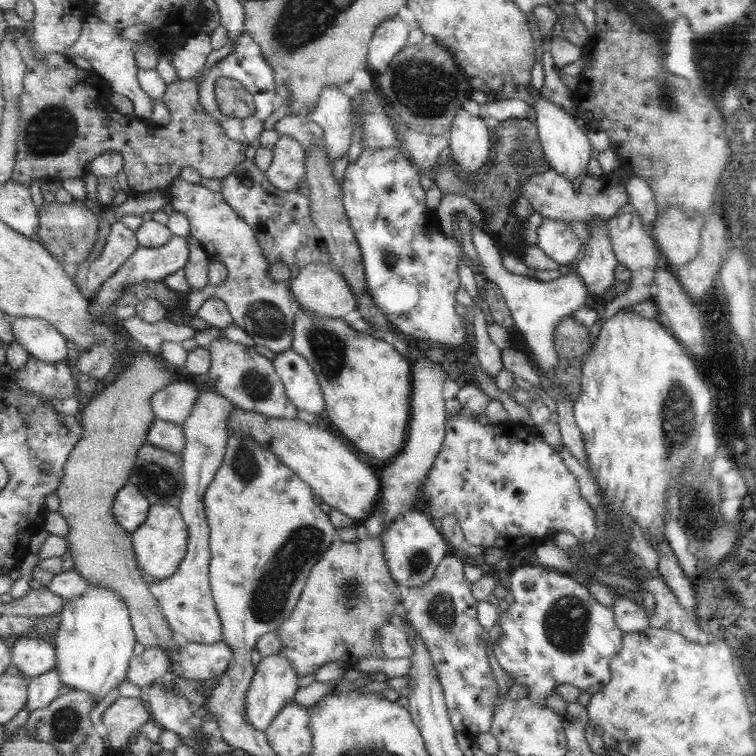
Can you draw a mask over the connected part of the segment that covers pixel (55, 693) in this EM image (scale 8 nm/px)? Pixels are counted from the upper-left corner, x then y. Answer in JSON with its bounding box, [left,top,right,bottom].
[28,670,66,712]

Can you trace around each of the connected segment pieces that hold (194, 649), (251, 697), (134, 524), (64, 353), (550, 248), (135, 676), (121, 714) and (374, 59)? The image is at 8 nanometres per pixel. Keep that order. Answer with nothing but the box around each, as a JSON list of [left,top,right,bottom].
[[179,640,233,680],[248,653,300,731],[113,482,151,534],[10,317,74,362],[538,218,583,266],[128,646,175,692],[101,697,152,751],[368,15,409,73]]

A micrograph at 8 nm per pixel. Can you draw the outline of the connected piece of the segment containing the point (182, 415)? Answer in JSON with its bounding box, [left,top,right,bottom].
[152,381,200,425]

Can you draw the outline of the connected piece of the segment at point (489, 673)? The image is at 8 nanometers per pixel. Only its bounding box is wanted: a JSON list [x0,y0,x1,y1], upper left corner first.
[401,554,499,736]

